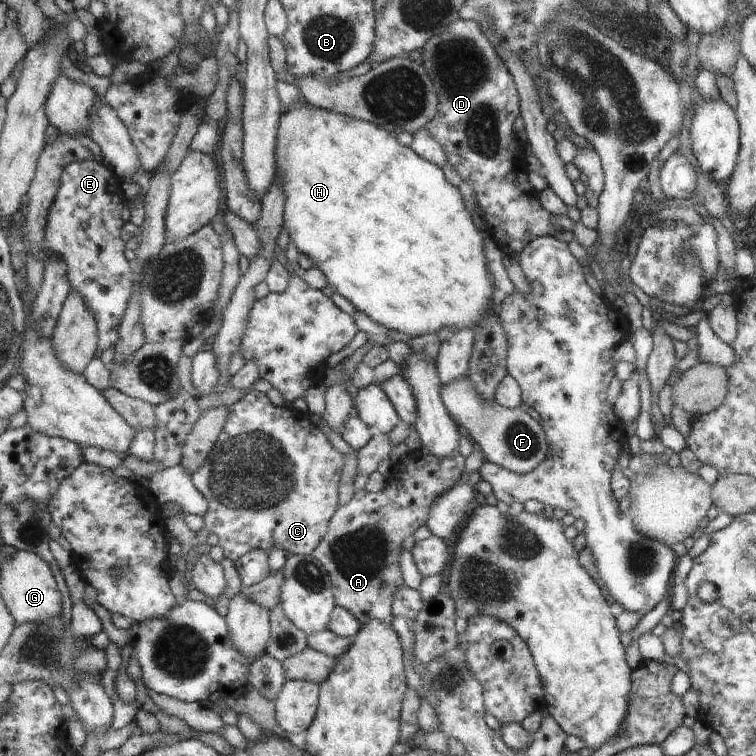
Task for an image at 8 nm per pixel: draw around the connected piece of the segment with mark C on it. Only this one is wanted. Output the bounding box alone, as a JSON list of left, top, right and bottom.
[193,391,344,562]

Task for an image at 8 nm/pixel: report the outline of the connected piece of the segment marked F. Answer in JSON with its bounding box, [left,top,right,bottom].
[441,376,545,474]

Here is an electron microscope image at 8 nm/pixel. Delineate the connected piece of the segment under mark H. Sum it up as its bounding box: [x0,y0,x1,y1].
[276,101,500,337]

